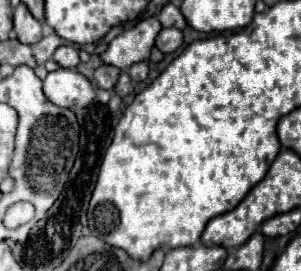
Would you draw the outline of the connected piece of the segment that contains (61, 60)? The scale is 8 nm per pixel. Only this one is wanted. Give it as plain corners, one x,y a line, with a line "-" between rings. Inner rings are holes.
58,46
54,52
54,60
64,68
76,68
80,64
78,50
72,46

